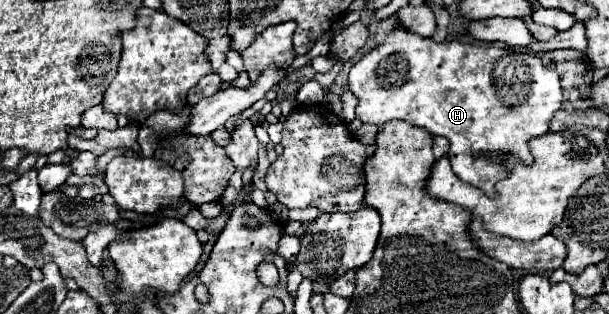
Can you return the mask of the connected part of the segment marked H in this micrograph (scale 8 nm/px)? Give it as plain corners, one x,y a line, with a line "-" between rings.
396,24
392,32
386,34
386,40
364,54
348,74
350,92
358,98
356,116
368,124
384,124
392,118
408,120
416,126
426,128
432,134
444,136
450,140
450,164
452,170
472,186
484,190
490,198
496,190
494,184
506,178
504,158
506,154
514,154
522,162
530,164
532,156
528,152
528,140
532,136
548,134
548,124
554,112
562,104
562,88
558,82
558,74
554,70
544,68
542,60
536,54
518,52
506,46
494,44
462,44
458,40
452,42
434,42
432,38
422,38
404,26

